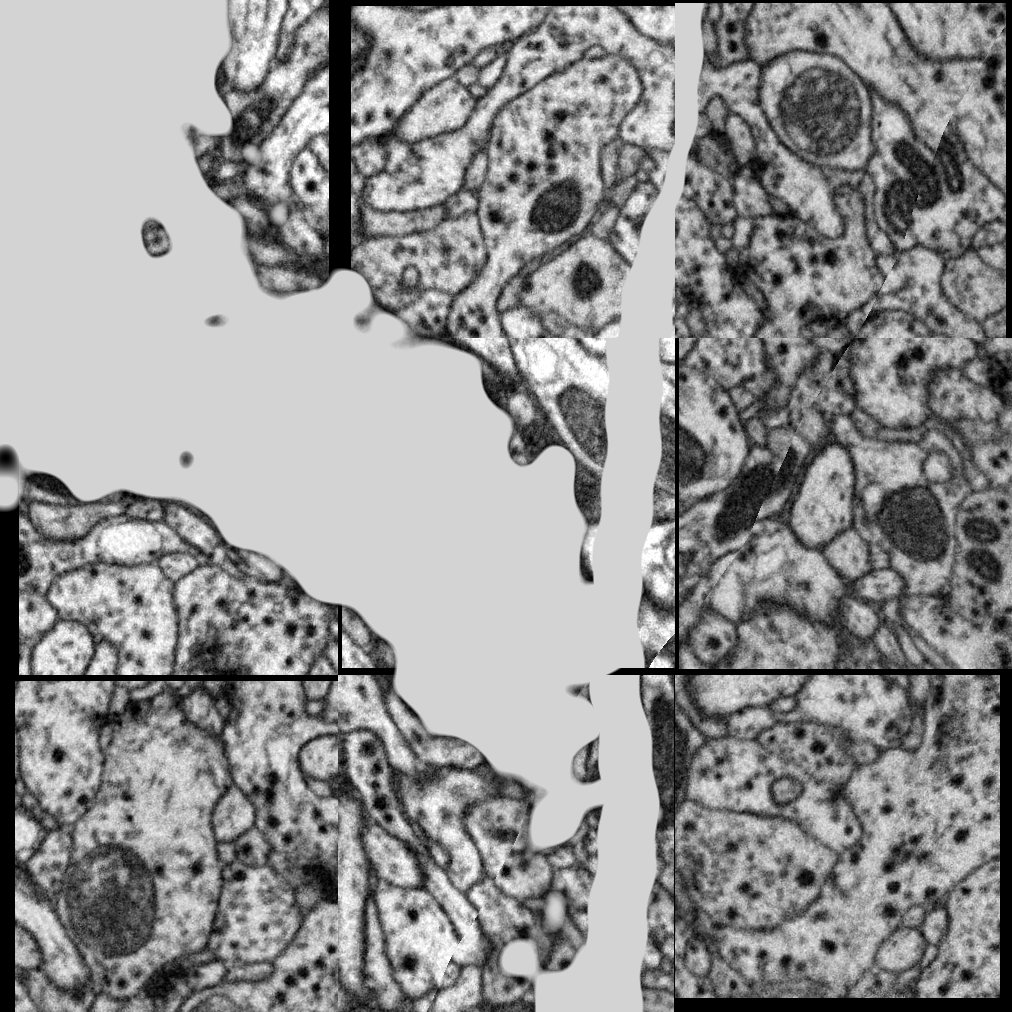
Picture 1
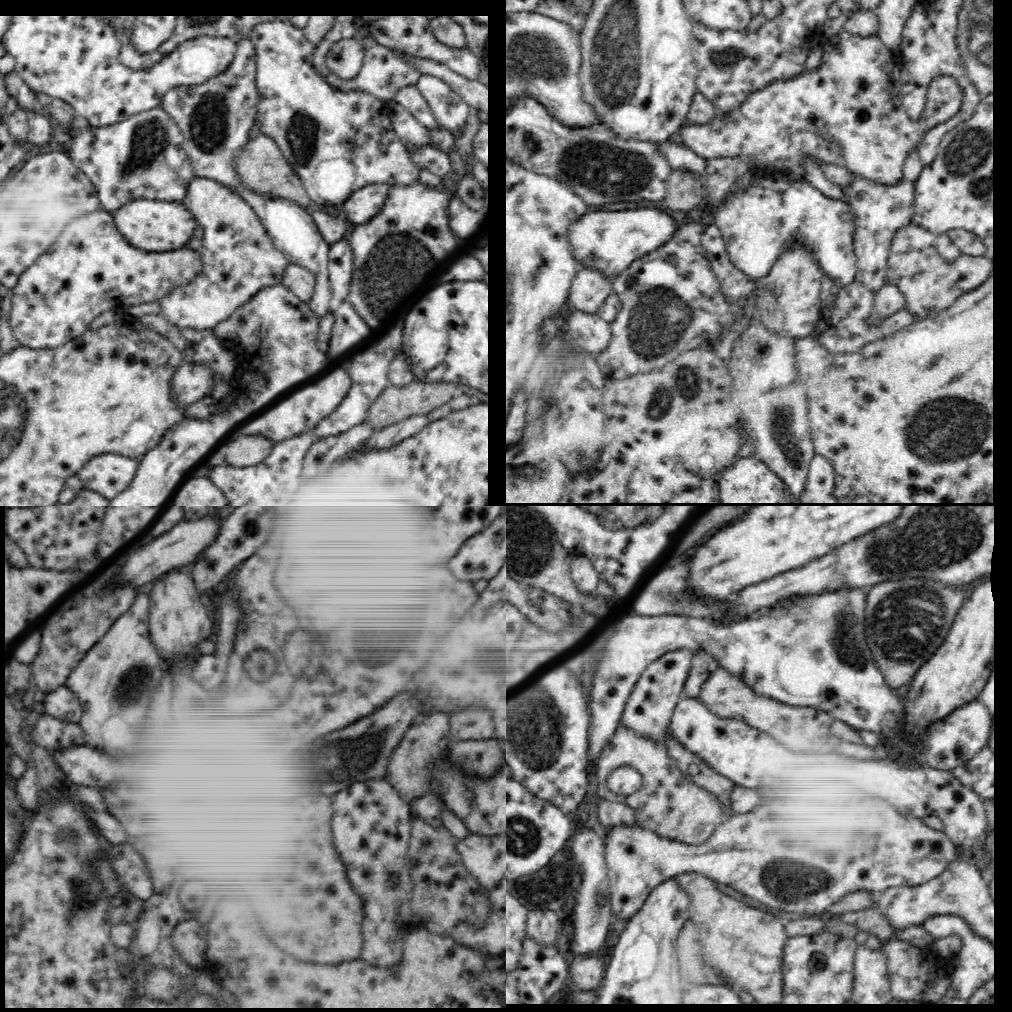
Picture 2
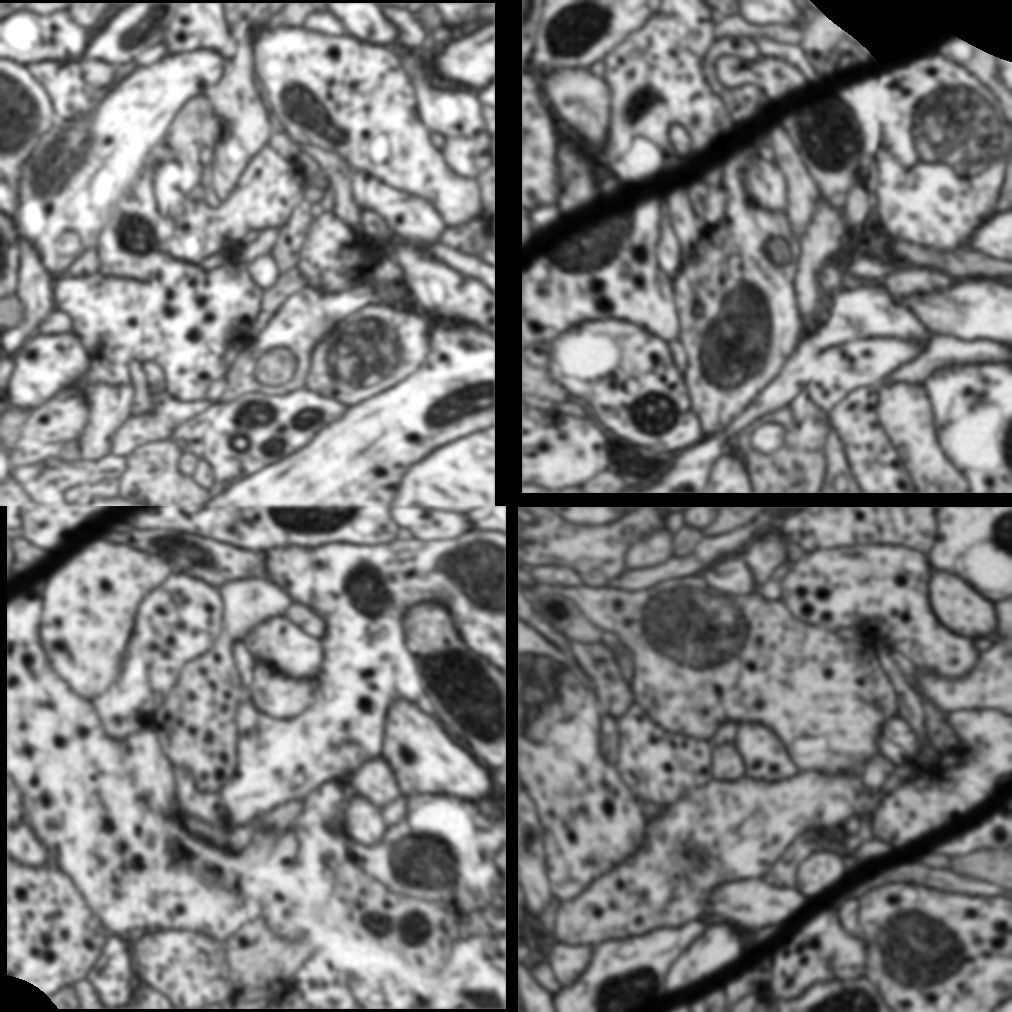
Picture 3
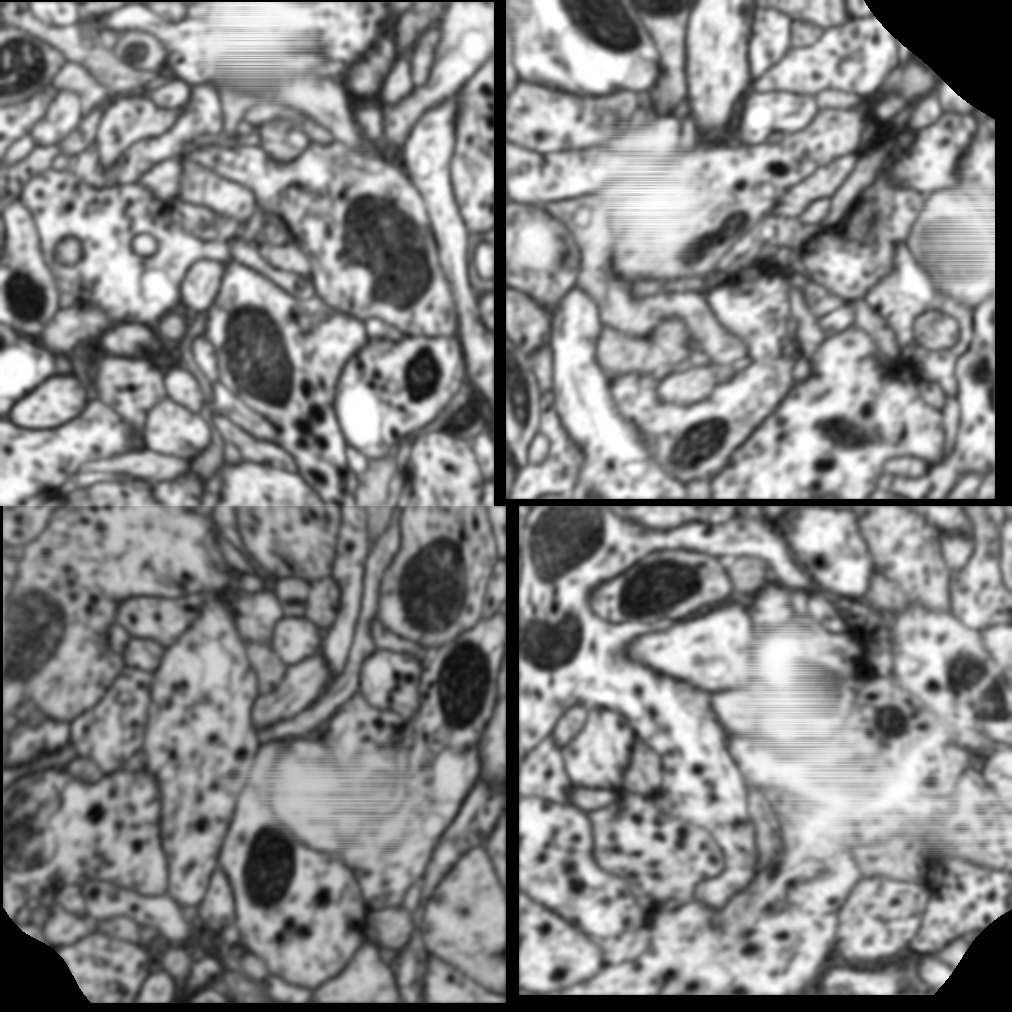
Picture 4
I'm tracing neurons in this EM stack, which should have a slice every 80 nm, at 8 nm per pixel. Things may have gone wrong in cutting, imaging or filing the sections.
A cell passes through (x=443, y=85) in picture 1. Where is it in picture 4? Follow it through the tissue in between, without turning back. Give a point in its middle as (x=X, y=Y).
(x=535, y=117)

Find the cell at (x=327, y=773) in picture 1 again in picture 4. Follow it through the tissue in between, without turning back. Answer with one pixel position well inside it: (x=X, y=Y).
(x=296, y=636)

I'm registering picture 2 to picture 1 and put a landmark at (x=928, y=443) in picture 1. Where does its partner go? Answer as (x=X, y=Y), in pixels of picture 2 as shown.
(x=738, y=298)

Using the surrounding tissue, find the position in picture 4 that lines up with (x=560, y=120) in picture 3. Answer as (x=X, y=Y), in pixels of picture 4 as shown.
(x=100, y=344)

